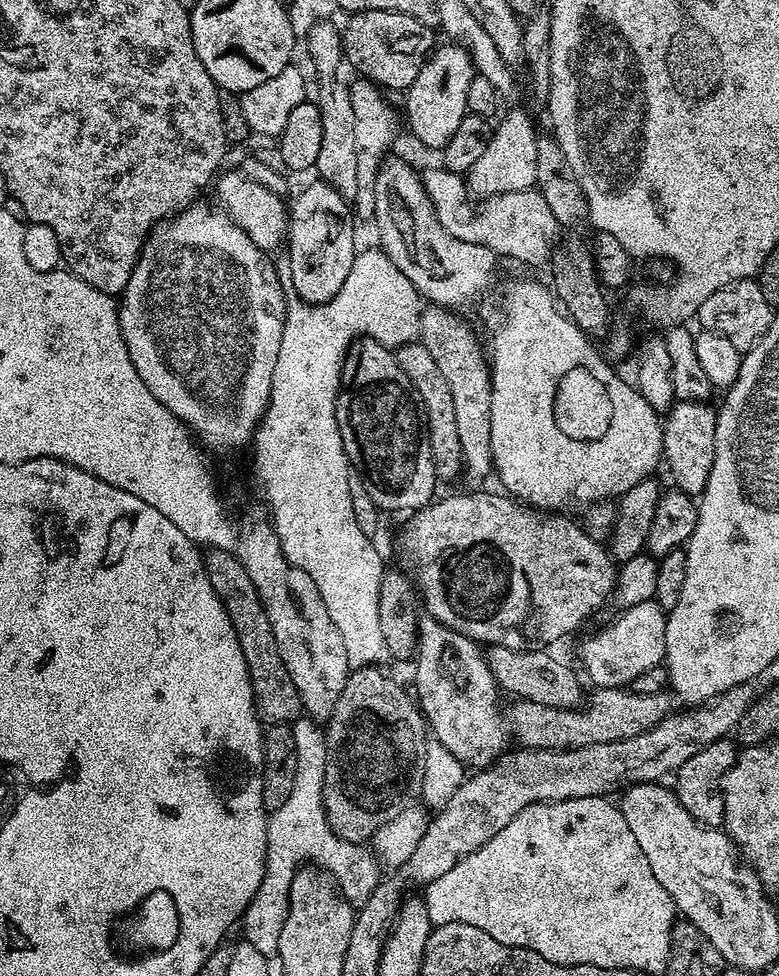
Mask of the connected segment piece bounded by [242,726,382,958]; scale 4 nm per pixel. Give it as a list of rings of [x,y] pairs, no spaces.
[[[299,727],[293,729],[297,776],[294,777],[293,789],[286,802],[268,817],[266,870],[262,885],[258,886],[242,917],[245,943],[269,958],[275,957],[278,950],[283,923],[289,913],[289,892],[293,878],[305,864],[315,864],[321,871],[327,872],[340,896],[356,910],[366,904],[382,879],[382,868],[373,849],[365,843],[339,839],[329,826],[324,808],[327,735],[323,729],[315,732],[312,728]]]

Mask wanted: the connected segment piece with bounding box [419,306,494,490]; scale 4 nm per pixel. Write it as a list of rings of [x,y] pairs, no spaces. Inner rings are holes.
[[[428,306],[420,317],[419,343],[430,350],[438,370],[450,385],[454,398],[454,415],[458,425],[458,440],[462,442],[462,480],[472,490],[479,489],[487,476],[493,475],[492,447],[490,446],[490,398],[492,397],[492,369],[489,357],[480,349],[472,328],[456,317],[455,311],[441,306]]]

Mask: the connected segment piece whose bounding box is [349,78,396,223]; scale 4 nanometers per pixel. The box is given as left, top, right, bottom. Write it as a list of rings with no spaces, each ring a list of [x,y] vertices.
[[[356,78],[349,85],[352,107],[356,117],[355,139],[357,155],[356,194],[352,199],[355,217],[364,222],[373,221],[374,198],[376,197],[376,180],[383,164],[384,153],[394,138],[392,126],[396,120],[393,108],[382,96],[383,91],[370,80]]]

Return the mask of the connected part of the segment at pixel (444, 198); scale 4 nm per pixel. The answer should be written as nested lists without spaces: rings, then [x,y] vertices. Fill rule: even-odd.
[[[443,166],[432,168],[427,173],[423,173],[424,188],[428,191],[430,202],[438,216],[438,222],[454,238],[458,238],[461,244],[484,244],[492,249],[497,257],[509,256],[512,260],[521,260],[524,264],[544,264],[548,260],[548,255],[552,252],[552,243],[556,240],[556,230],[560,225],[550,214],[550,206],[546,206],[546,198],[536,188],[526,190],[514,190],[501,196],[489,196],[483,202],[477,203],[470,195],[465,177],[458,172],[450,172]]]

